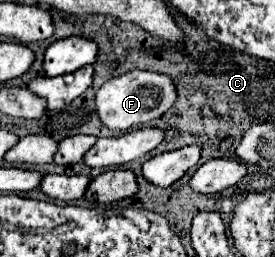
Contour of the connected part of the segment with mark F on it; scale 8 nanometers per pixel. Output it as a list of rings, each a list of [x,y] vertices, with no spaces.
[[[132,70],[104,82],[96,92],[94,104],[98,118],[106,128],[116,132],[128,132],[130,128],[158,120],[174,104],[174,100],[176,100],[176,88],[170,76],[146,70]]]

